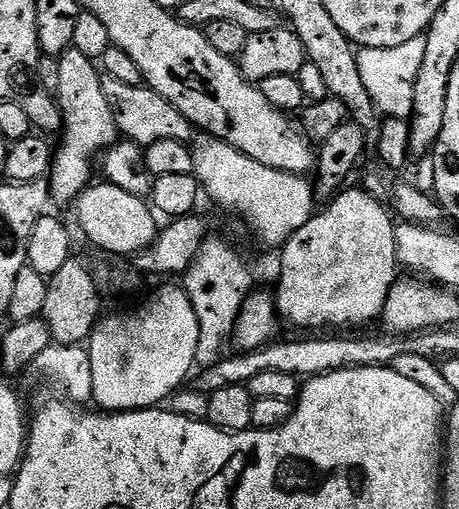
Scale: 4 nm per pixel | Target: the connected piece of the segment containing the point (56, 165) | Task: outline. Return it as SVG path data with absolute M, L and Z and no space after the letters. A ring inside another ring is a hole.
M67 50L61 54L58 68L58 88L54 91L60 103L62 119L62 135L60 146L55 151L50 171L50 194L60 202L75 203L83 190L93 185L92 161L96 154L110 150L118 141L118 131L114 112L110 112L110 104L106 100L106 92L102 92L100 83L102 74L93 59L82 56L77 50Z

